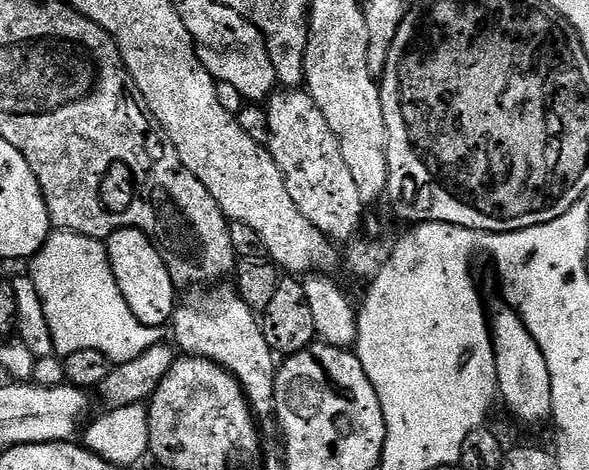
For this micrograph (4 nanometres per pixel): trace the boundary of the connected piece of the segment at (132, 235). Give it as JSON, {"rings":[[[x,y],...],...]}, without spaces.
{"rings":[[[119,229],[106,238],[106,245],[107,268],[114,271],[118,288],[138,323],[148,325],[153,331],[159,330],[159,325],[167,326],[178,304],[178,286],[170,279],[170,273],[162,263],[162,255],[156,253],[152,240],[140,229]]]}

